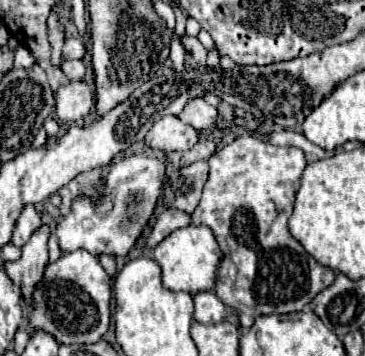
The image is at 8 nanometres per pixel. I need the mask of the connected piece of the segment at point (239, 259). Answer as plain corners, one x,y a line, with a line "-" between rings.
237,137
231,145
225,145
209,159
209,167
211,167
209,181
205,185
201,203
191,215
193,225
211,227
223,253
229,255
239,269
237,283
233,287
217,285
215,295
225,305
237,309
243,331
251,329
253,321
259,315
281,315
281,313
303,311
323,289
327,289
335,281
335,271
323,267
315,257
311,257
303,249
303,245
291,237
287,227
287,221
293,213
293,203
299,189
301,173
307,167
305,153
297,147
275,147
259,137

